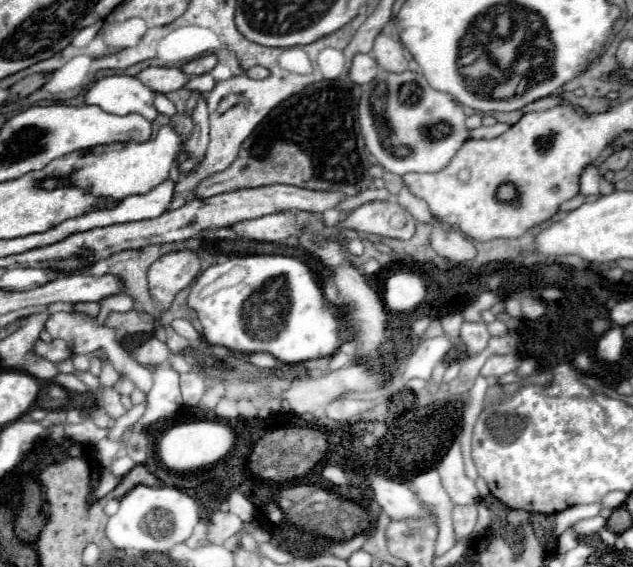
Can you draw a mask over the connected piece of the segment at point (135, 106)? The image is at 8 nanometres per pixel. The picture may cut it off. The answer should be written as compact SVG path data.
M116 74L98 80L86 92L86 104L96 104L110 114L124 116L136 112L148 120L154 120L158 116L154 108L154 96L156 92L144 86L138 78Z

